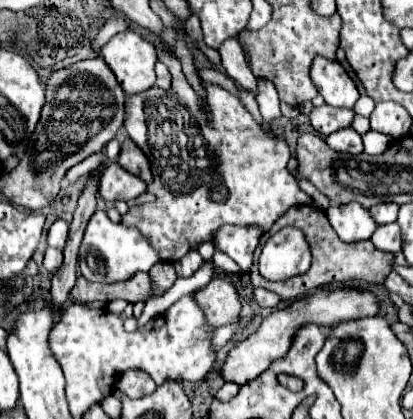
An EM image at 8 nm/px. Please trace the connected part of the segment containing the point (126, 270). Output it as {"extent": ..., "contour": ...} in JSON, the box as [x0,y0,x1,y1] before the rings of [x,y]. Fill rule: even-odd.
{"extent":[79,210,161,284],"contour":[[[97,210],[85,230],[85,238],[79,248],[79,270],[89,282],[115,284],[133,278],[137,272],[149,272],[151,266],[161,262],[157,250],[145,240],[137,228],[113,224],[103,210]]]}

